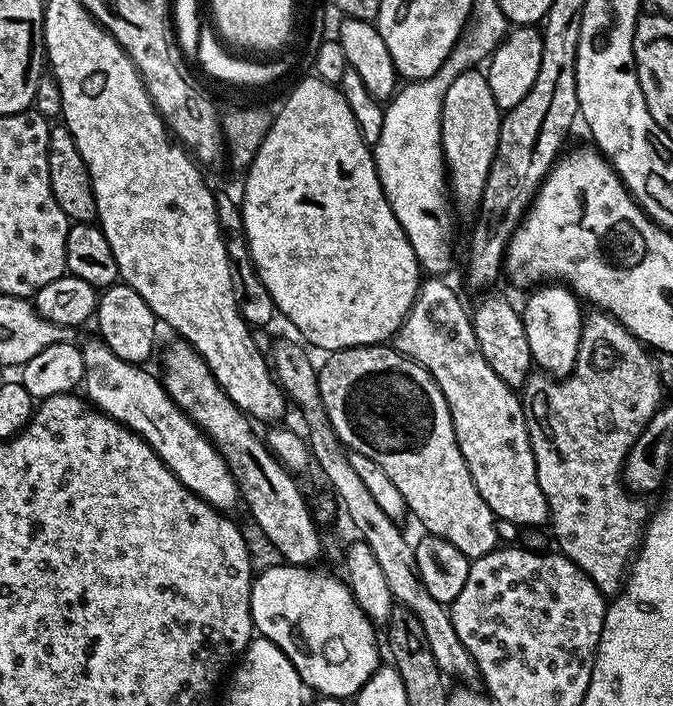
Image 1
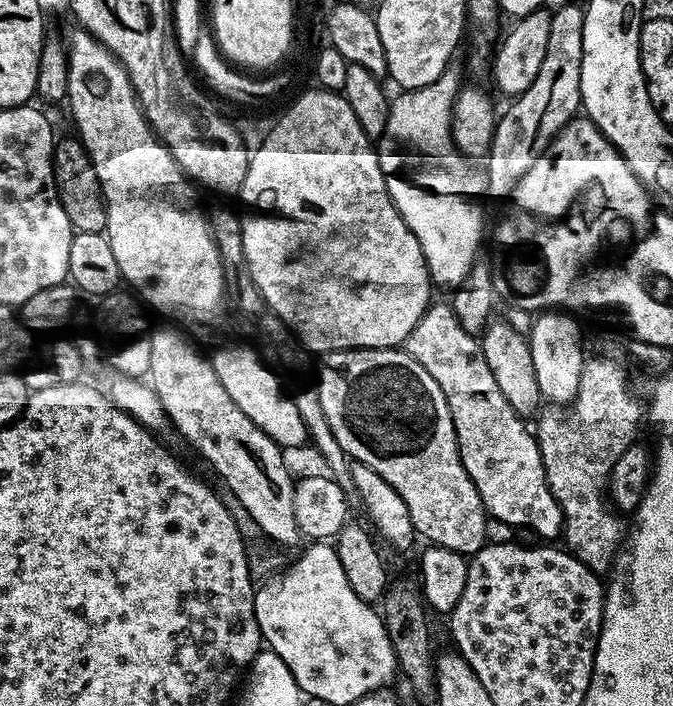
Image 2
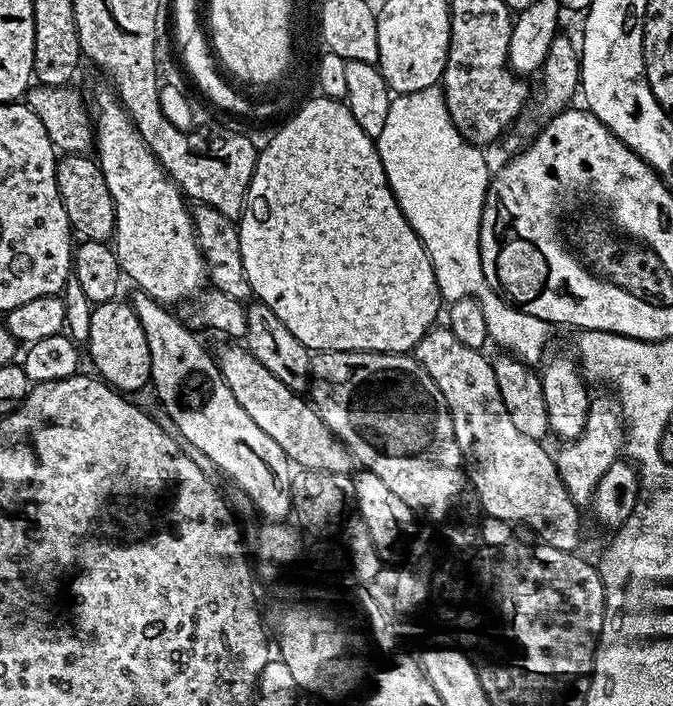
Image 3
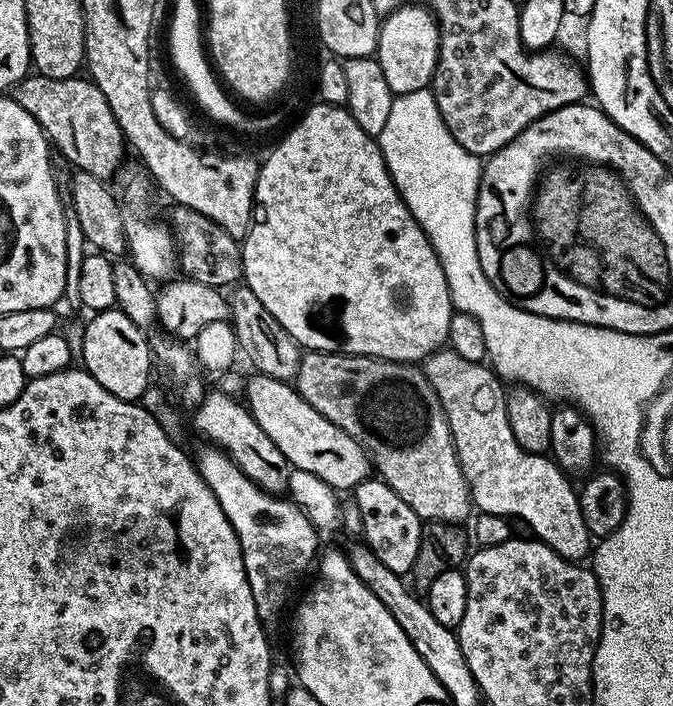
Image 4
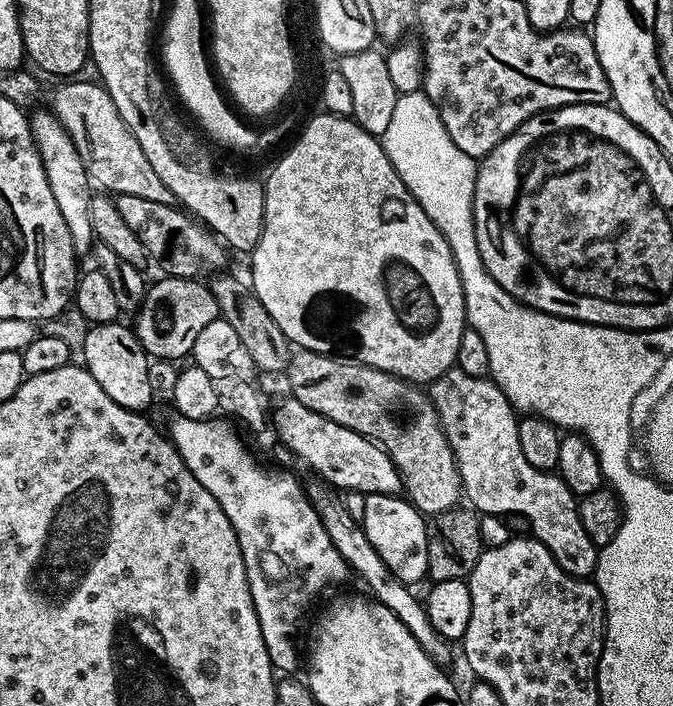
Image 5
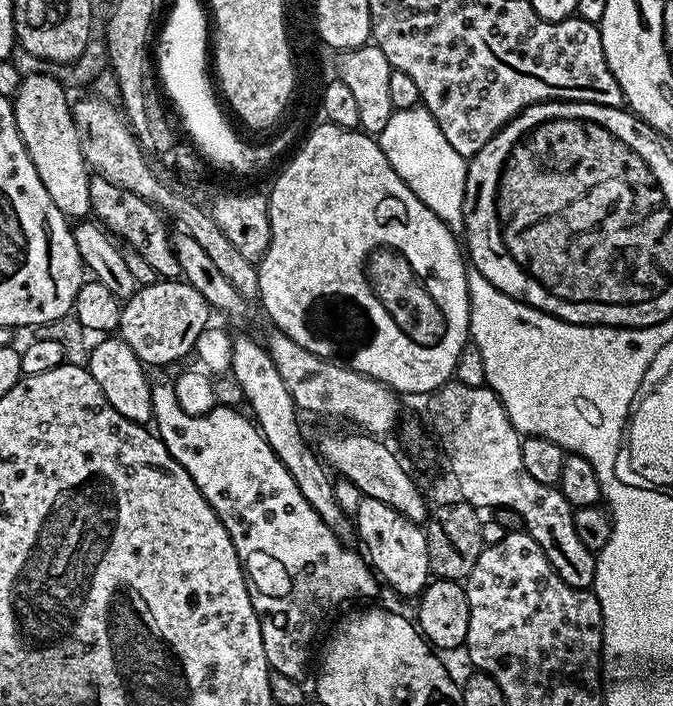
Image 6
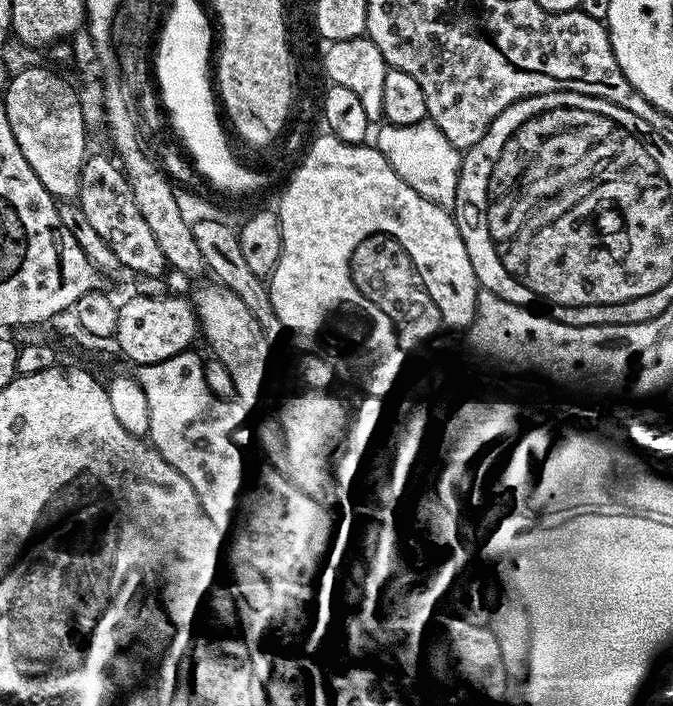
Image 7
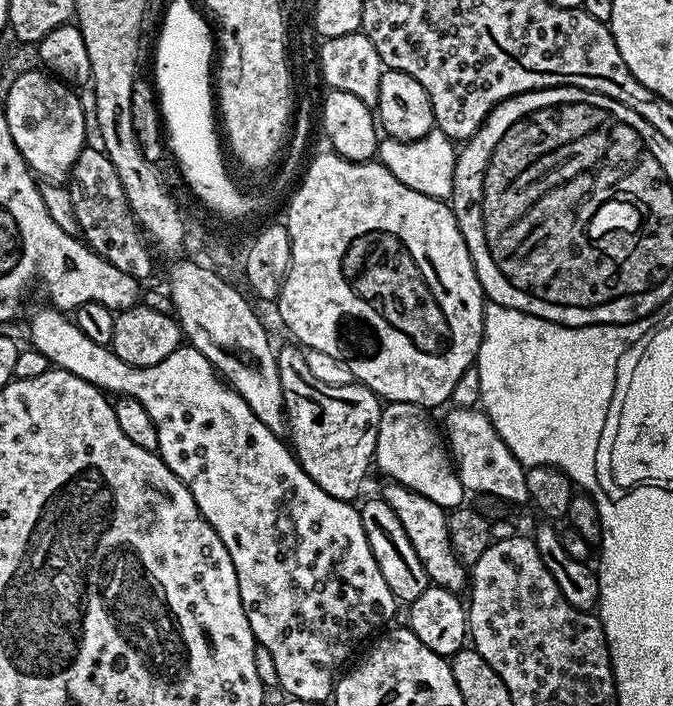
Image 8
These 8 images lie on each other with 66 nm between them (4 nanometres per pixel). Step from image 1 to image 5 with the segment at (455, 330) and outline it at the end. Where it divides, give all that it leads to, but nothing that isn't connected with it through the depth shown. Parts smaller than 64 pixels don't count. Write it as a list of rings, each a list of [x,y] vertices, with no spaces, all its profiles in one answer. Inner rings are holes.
[[[453,366],[432,381],[430,395],[450,450],[456,459],[460,486],[467,503],[480,514],[517,512],[518,515],[525,516],[532,527],[531,535],[544,543],[554,562],[558,562],[558,566],[562,566],[566,574],[591,577],[596,570],[598,549],[594,542],[590,542],[590,534],[586,534],[582,526],[577,497],[560,481],[559,475],[543,472],[526,462],[526,457],[522,455],[522,446],[518,446],[518,413],[499,386],[491,378],[471,376]]]

